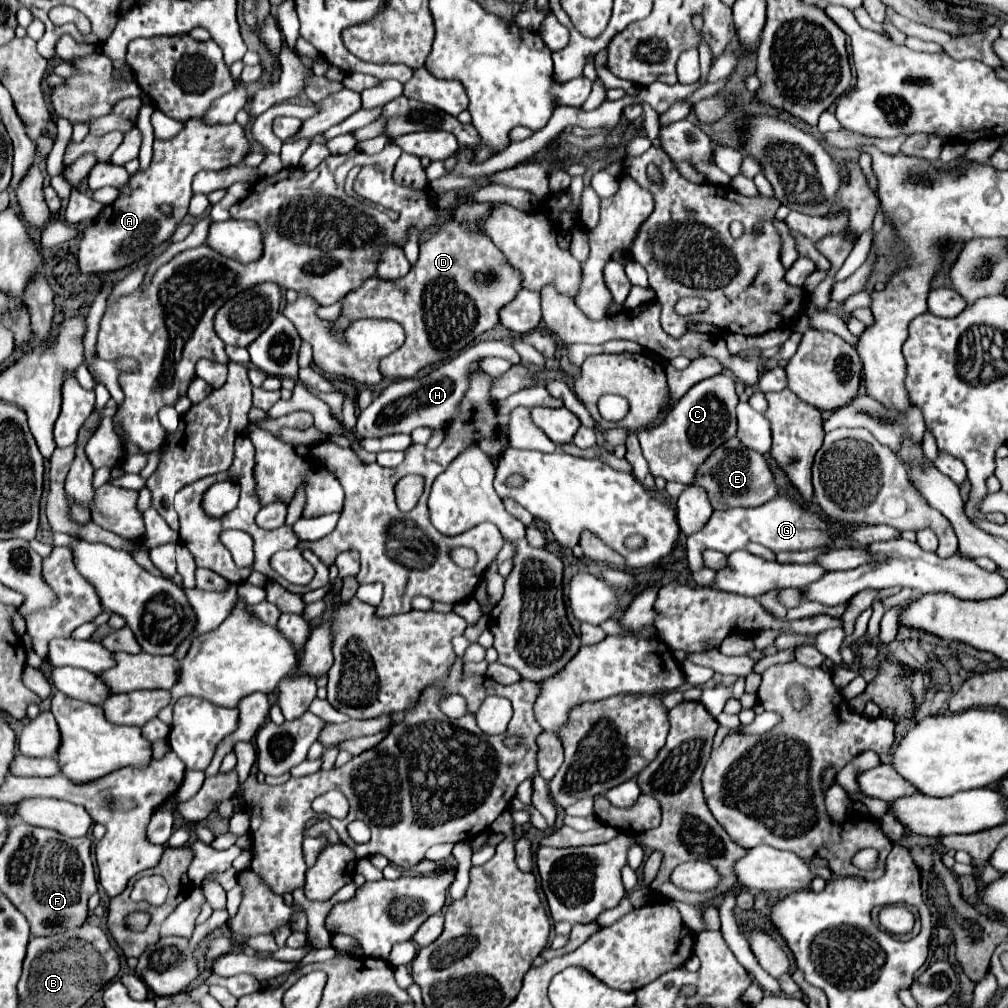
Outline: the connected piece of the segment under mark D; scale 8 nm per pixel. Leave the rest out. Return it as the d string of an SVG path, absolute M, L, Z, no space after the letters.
M490 202L460 204L456 208L454 220L440 226L440 230L430 240L420 244L420 258L402 280L384 282L372 276L358 290L350 292L342 300L344 308L342 308L342 316L334 322L336 328L342 328L346 320L358 320L358 318L386 318L398 322L404 328L406 342L396 352L386 356L386 360L382 360L382 374L386 378L394 378L394 380L414 378L418 370L422 370L424 366L454 356L470 342L474 342L476 336L480 336L486 330L492 330L500 322L498 312L506 304L510 304L510 300L514 300L514 296L522 290L522 274L506 262L506 256L492 244L490 238L482 236L476 230L478 226L474 222L482 220L482 216L486 216L490 208L492 208Z

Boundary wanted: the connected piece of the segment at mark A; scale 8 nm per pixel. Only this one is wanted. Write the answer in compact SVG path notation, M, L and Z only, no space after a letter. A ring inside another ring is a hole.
M190 118L178 136L170 140L154 140L152 164L146 172L134 174L128 188L120 188L114 204L106 206L102 214L84 228L80 240L80 270L84 274L108 274L124 266L132 266L138 258L146 256L154 246L166 242L180 220L188 214L192 198L192 178L200 170L222 170L242 162L250 144L238 122L232 124L206 124L202 118ZM172 204L174 216L164 216L158 206Z

